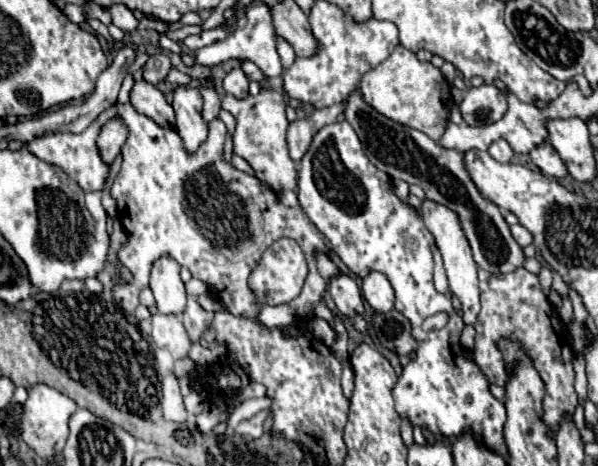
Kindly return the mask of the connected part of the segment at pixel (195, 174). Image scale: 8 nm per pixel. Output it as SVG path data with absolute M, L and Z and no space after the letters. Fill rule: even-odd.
M115 103L83 132L58 132L38 137L27 143L27 149L39 159L61 167L83 191L101 191L111 167L101 159L97 149L97 131L101 123L111 117L121 117L129 127L129 139L123 145L123 165L119 177L113 181L111 195L117 199L119 217L127 231L127 243L119 251L119 261L133 275L133 283L119 283L113 287L117 305L133 313L139 305L139 293L149 285L153 259L169 253L181 267L187 267L195 279L205 281L211 293L215 293L233 315L255 319L263 329L277 329L309 319L327 287L327 281L317 271L315 251L329 255L331 249L313 223L301 215L299 207L285 207L267 183L225 161L223 143L227 127L221 119L209 123L211 145L203 143L195 153L187 153L175 129L157 125L153 119L137 113L129 103ZM281 237L295 239L301 245L309 263L309 275L303 293L299 293L295 301L261 307L257 295L249 287L249 273L255 269L261 253Z

